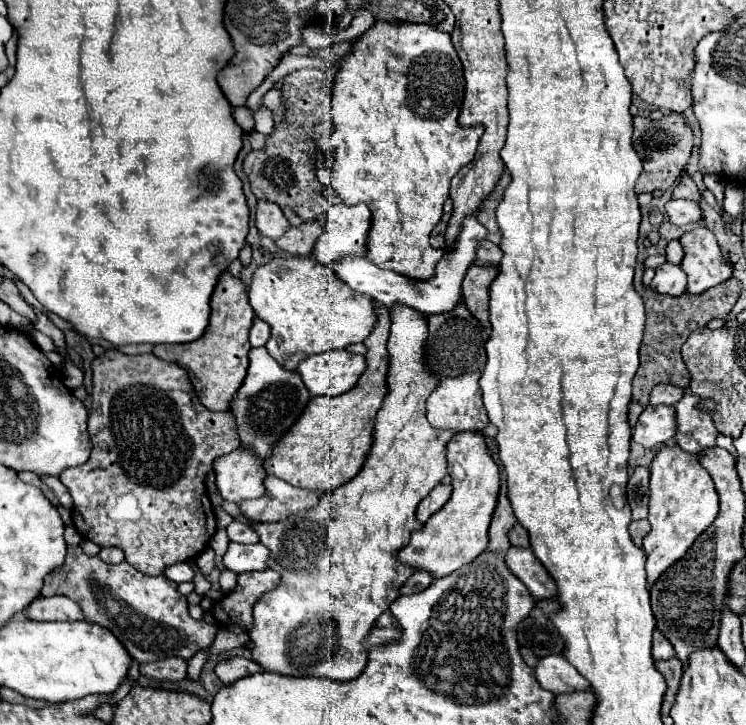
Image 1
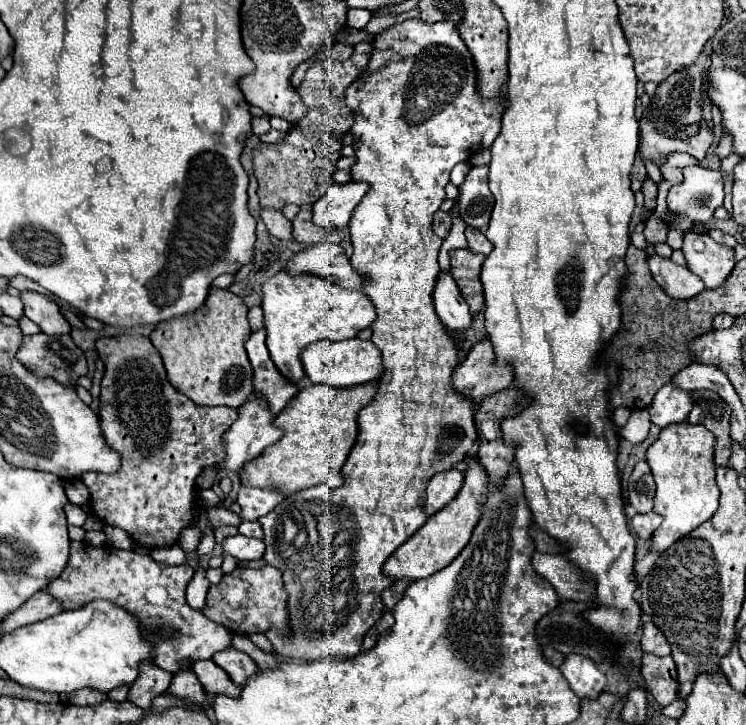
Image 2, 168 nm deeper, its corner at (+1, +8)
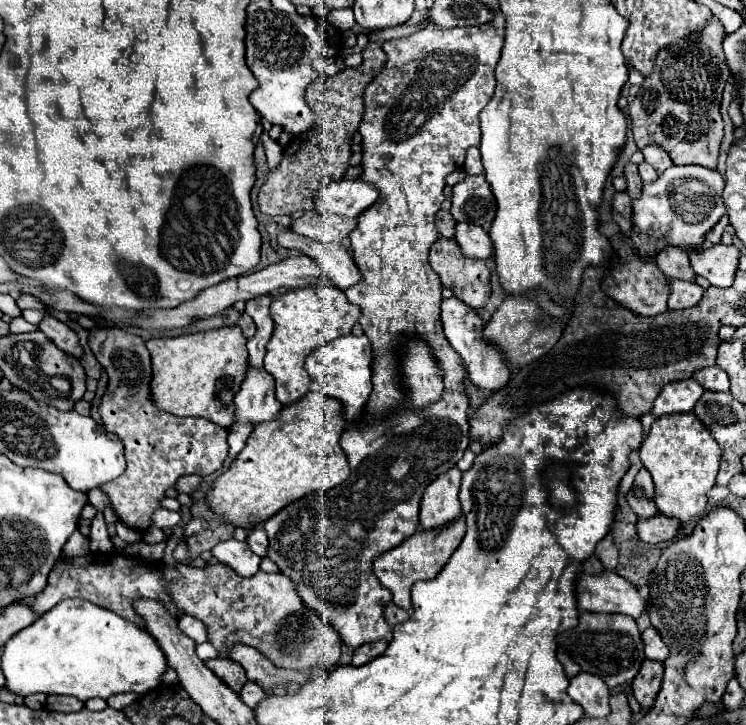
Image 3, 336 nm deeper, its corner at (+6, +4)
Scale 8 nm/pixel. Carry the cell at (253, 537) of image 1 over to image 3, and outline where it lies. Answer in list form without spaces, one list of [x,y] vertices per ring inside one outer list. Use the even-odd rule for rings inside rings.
[[[256,524],[252,530],[248,530],[246,544],[252,548],[252,552],[256,552],[258,556],[264,558],[264,550],[268,548],[268,538],[266,538],[266,534],[264,534],[262,524]]]

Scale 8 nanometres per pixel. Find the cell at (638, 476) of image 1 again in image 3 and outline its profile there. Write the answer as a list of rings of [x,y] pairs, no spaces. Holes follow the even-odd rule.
[[[642,468],[634,478],[634,484],[628,490],[626,500],[638,518],[650,518],[658,512],[652,498],[654,498],[654,484],[652,484],[648,470]]]

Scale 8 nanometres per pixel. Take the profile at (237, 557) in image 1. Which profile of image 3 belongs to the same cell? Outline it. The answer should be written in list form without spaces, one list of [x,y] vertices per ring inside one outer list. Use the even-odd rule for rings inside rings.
[[[226,540],[226,542],[218,542],[212,548],[214,558],[218,558],[220,562],[224,562],[226,566],[230,566],[232,570],[236,570],[242,576],[252,576],[260,570],[260,562],[262,558],[256,556],[246,542],[238,542],[238,540]]]

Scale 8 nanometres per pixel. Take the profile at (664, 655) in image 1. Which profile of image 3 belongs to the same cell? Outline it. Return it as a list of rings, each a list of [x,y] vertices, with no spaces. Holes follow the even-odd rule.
[[[646,628],[642,632],[642,642],[644,642],[644,654],[650,660],[660,660],[664,662],[668,658],[668,648],[662,642],[662,638],[658,636],[658,632],[654,628]]]

